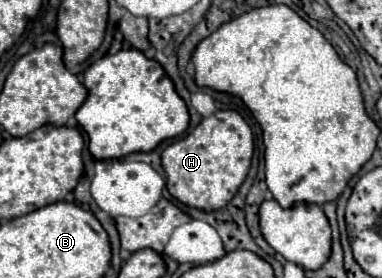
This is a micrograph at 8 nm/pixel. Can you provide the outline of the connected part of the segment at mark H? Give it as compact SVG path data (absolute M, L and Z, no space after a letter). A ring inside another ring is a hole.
M216 111L204 117L200 125L170 143L162 153L162 167L166 173L168 193L188 205L202 211L216 211L230 203L234 189L238 191L248 175L254 153L254 139L248 123L236 111Z

